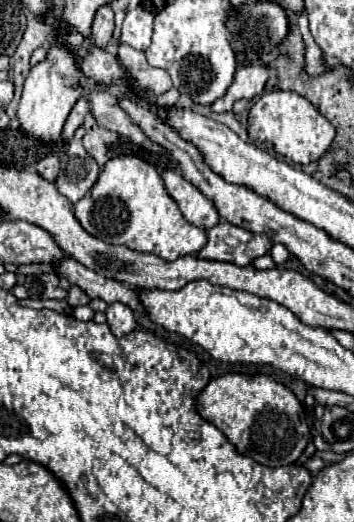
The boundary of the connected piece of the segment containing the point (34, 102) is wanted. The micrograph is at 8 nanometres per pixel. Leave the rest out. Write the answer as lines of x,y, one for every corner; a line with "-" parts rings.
53,28
49,34
49,50
43,62
35,64
25,80
23,86
23,96
19,102
19,116
17,120
21,122
21,130
27,132
33,138
39,138
43,142
53,142
61,136
63,124
77,102
77,98
83,94
83,86
89,82
87,76
81,76
81,68
73,64
73,56
65,52
65,48
57,48
53,44

